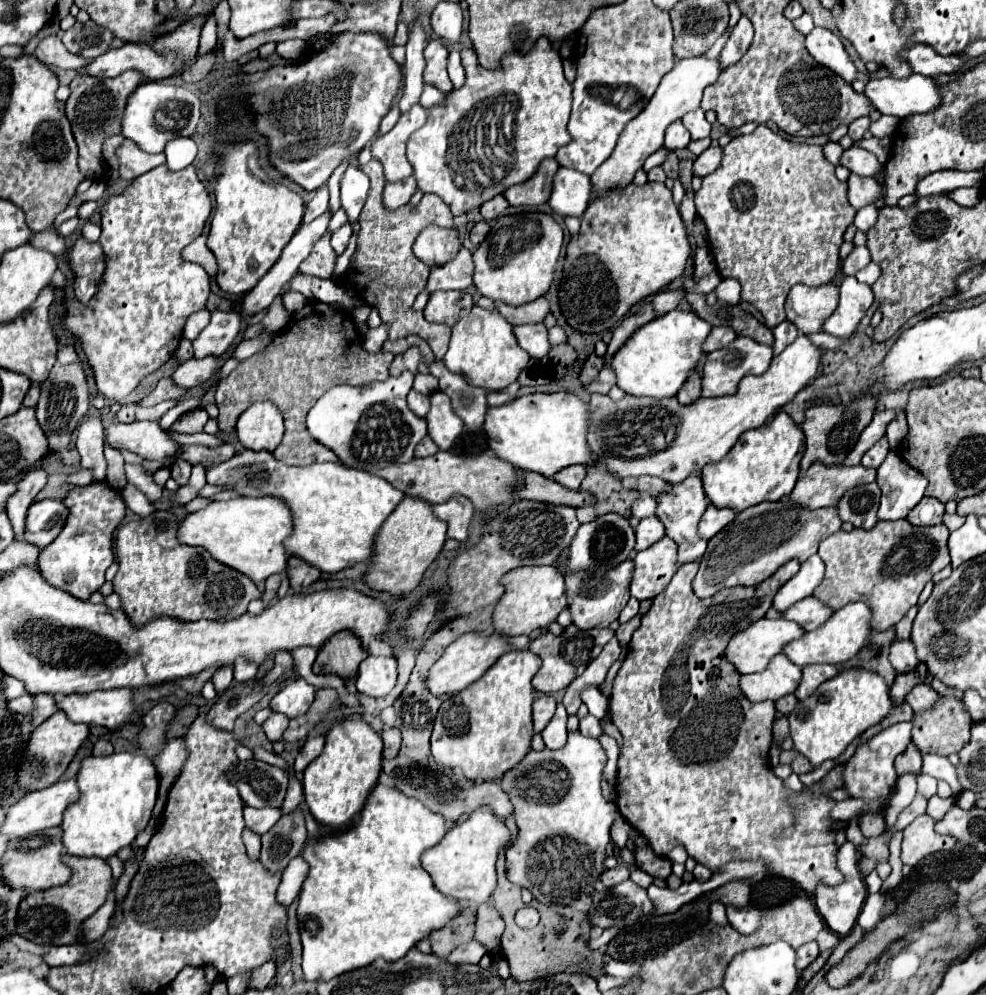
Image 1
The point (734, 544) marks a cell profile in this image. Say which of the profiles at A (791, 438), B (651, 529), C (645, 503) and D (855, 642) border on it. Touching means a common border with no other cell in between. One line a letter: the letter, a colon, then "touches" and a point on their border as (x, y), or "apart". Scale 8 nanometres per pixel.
A: touches (763, 502)
B: apart
C: apart
D: apart

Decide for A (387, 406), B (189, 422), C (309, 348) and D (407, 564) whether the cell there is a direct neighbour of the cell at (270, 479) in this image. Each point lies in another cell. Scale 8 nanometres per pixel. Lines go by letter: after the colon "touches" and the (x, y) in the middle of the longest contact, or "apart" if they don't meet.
A: touches (355, 467)
B: apart
C: touches (301, 465)
D: touches (382, 526)

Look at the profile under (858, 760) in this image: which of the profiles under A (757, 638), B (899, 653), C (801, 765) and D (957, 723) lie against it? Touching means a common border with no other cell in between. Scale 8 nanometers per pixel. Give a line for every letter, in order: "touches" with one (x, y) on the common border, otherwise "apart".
A: apart
B: apart
C: apart
D: touches (912, 730)

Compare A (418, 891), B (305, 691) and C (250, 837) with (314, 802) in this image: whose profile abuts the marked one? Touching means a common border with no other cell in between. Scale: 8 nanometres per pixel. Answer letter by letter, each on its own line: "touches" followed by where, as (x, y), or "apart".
A: touches (360, 812)
B: apart
C: apart

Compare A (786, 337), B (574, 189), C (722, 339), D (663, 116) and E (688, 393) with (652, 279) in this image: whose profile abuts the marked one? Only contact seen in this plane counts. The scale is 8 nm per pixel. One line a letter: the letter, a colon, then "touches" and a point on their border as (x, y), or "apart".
A: apart
B: touches (586, 207)
C: apart
D: touches (610, 189)
E: apart

